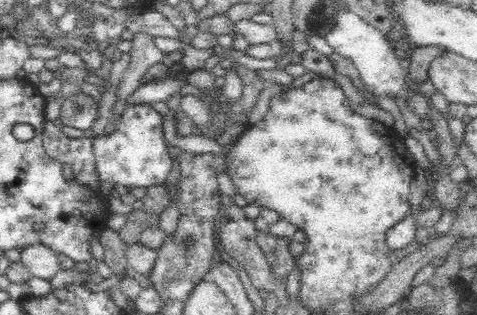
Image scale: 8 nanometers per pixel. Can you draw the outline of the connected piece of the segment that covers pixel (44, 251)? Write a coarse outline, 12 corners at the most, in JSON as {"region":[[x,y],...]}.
{"region":[[28,245],[20,262],[33,276],[50,280],[60,269],[46,245]]}

